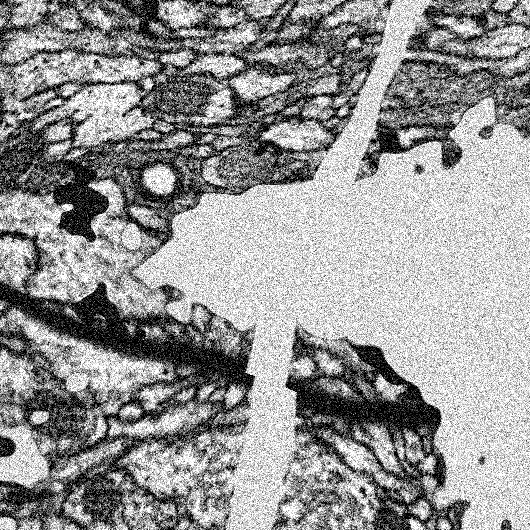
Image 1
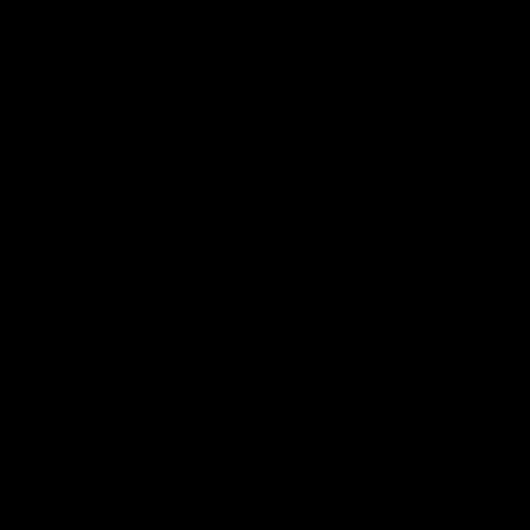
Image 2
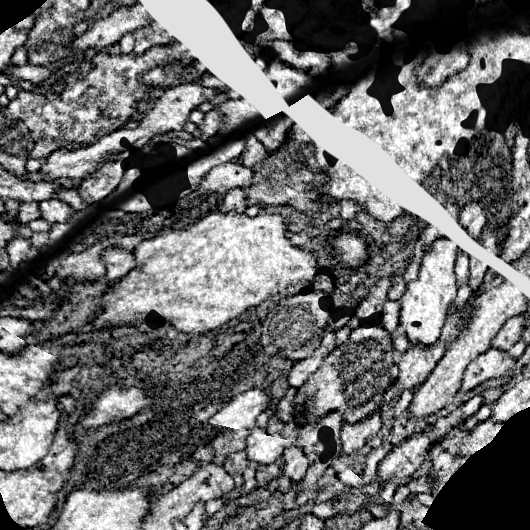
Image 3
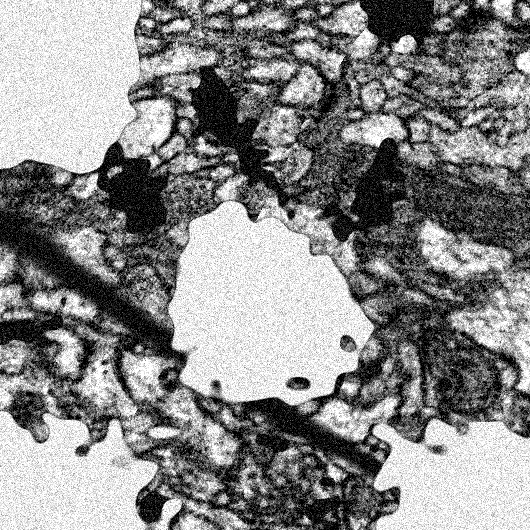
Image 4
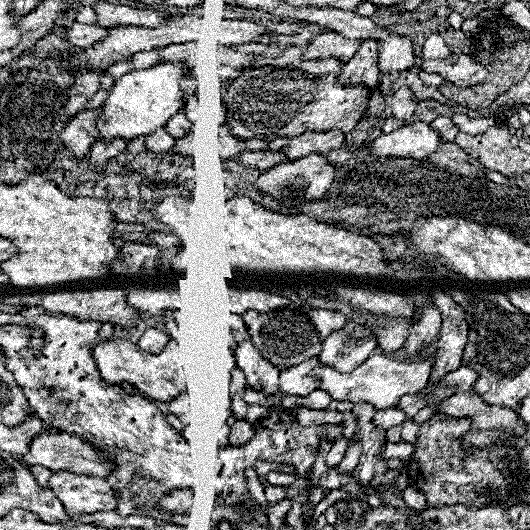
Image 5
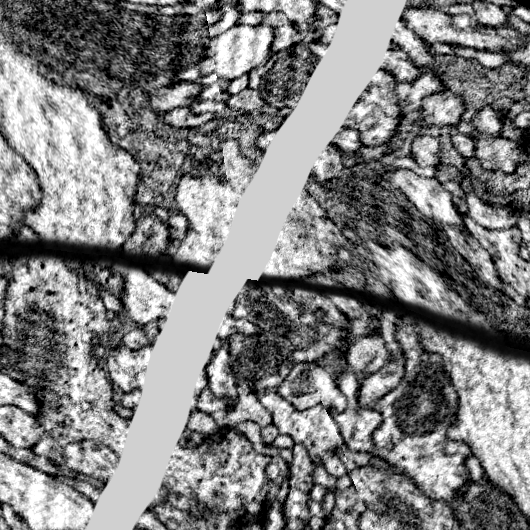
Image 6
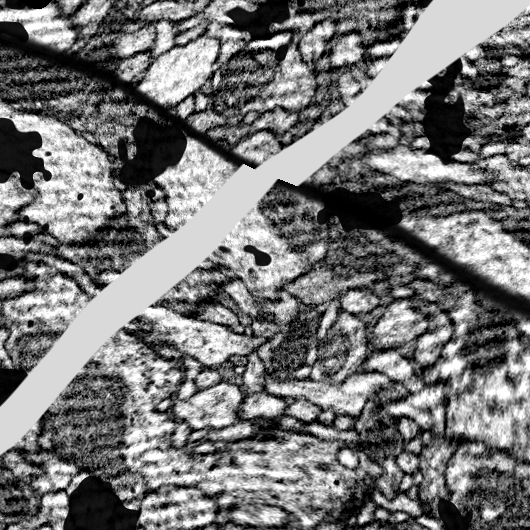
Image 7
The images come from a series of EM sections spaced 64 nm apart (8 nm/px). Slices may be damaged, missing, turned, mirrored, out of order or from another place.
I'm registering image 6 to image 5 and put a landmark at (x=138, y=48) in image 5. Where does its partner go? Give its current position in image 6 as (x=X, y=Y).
(x=239, y=12)

